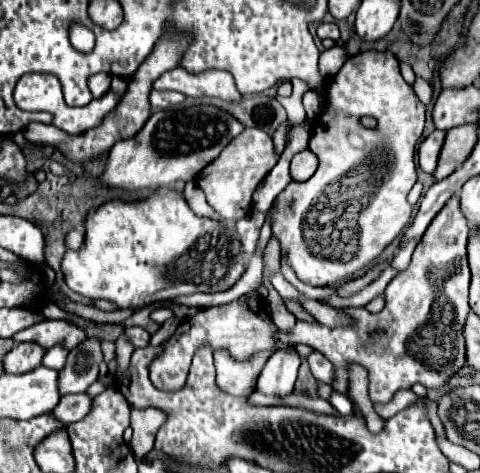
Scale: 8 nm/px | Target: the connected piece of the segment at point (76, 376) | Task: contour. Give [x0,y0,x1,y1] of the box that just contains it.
[59,335,103,393]

